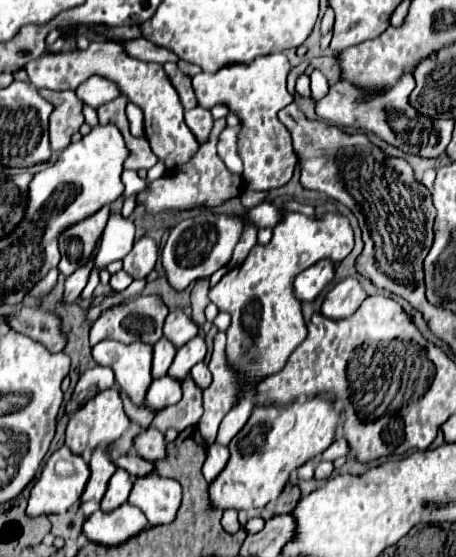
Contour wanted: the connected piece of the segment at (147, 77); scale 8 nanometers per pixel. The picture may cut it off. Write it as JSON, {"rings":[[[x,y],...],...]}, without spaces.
{"rings":[[[90,41],[86,51],[68,49],[58,53],[44,53],[38,59],[26,63],[24,71],[28,73],[28,81],[36,89],[54,89],[54,91],[74,91],[80,83],[90,79],[92,75],[100,75],[112,83],[118,85],[120,93],[126,95],[126,99],[134,105],[138,105],[144,111],[144,133],[146,139],[156,153],[156,157],[168,165],[168,169],[174,169],[186,161],[192,159],[192,155],[198,151],[200,143],[190,135],[190,129],[184,123],[184,109],[180,103],[180,97],[170,83],[168,75],[164,73],[160,63],[146,63],[130,57],[124,49],[124,45],[110,43],[110,41]]]}

